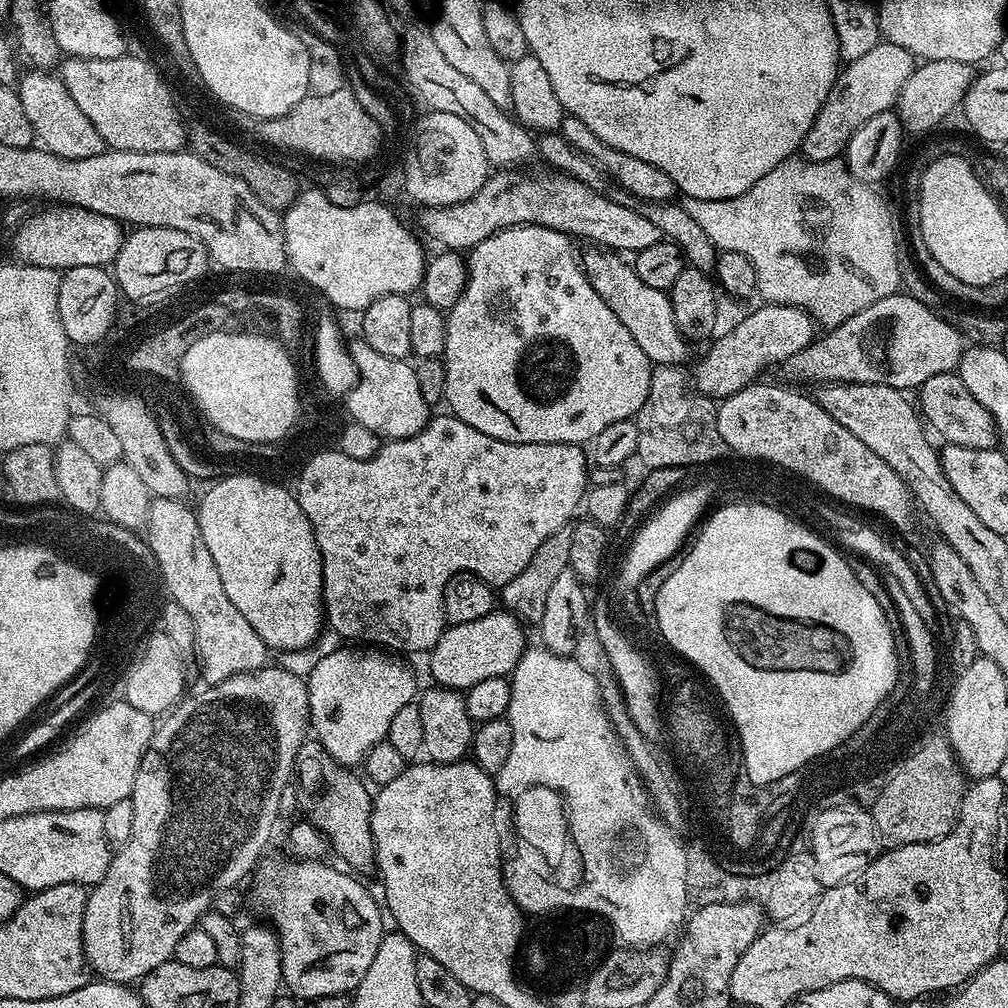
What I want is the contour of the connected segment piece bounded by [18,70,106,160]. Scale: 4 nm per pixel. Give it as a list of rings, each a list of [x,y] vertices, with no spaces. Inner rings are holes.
[[[28,70],[18,83],[18,91],[26,118],[30,118],[30,126],[36,131],[36,140],[47,151],[64,160],[81,160],[105,151],[106,145],[101,134],[78,108],[59,75],[48,70]]]

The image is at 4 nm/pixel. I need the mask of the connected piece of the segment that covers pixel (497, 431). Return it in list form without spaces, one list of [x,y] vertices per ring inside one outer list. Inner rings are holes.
[[[519,224],[503,228],[501,232],[490,234],[484,242],[478,242],[467,253],[468,281],[458,298],[458,302],[447,313],[446,346],[443,361],[446,370],[446,390],[444,400],[449,404],[451,415],[466,422],[466,426],[474,426],[474,430],[482,430],[482,434],[490,434],[490,438],[498,438],[502,442],[518,442],[519,444],[579,444],[587,445],[595,441],[606,426],[614,422],[622,422],[635,417],[640,411],[642,402],[646,402],[650,382],[652,381],[652,361],[642,354],[642,346],[630,338],[630,330],[614,318],[614,310],[598,298],[594,286],[586,278],[581,261],[572,257],[573,241],[565,233],[550,230],[537,224]]]

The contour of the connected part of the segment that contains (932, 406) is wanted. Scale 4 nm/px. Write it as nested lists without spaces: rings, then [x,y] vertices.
[[[956,372],[934,374],[934,378],[926,378],[926,382],[918,389],[918,395],[919,411],[931,431],[941,436],[941,441],[974,450],[997,447],[998,437],[996,425],[992,423],[992,412],[986,410],[986,406],[982,406],[982,402],[978,402],[970,390],[966,390],[962,378]]]

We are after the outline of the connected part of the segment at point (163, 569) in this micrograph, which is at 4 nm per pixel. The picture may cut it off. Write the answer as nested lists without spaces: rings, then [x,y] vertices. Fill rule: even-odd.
[[[153,499],[148,510],[146,541],[152,551],[158,576],[164,579],[164,588],[169,592],[171,603],[182,606],[194,622],[196,646],[194,656],[200,659],[200,672],[204,675],[204,684],[211,686],[237,676],[243,672],[257,672],[265,667],[264,660],[270,655],[268,645],[258,638],[258,630],[246,622],[245,616],[230,602],[226,589],[222,587],[222,578],[218,578],[218,566],[202,542],[200,523],[196,521],[196,512],[180,508],[179,499]]]

